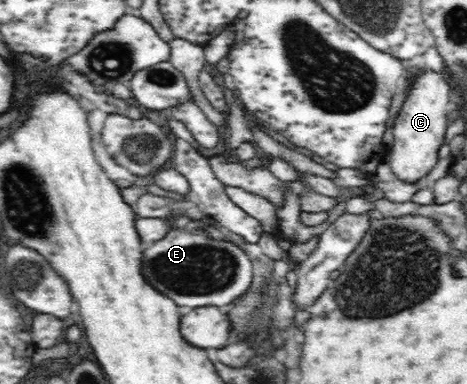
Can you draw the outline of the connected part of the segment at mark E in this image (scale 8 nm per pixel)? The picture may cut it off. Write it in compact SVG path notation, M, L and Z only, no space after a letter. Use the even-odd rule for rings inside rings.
M185 226L172 228L160 240L154 241L143 248L141 258L141 273L150 287L156 292L174 300L176 305L190 306L224 306L230 304L236 296L240 296L248 284L252 282L254 262L238 245L224 241L213 241L205 236L205 232L198 227L190 232Z

